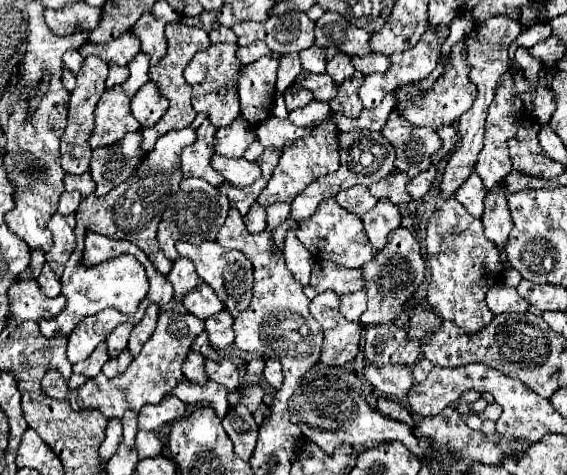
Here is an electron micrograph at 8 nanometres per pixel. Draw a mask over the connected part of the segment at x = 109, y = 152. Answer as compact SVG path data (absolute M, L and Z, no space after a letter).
M128 132L120 142L104 148L96 148L92 152L92 164L90 174L96 182L96 196L106 196L114 186L130 178L138 164L146 158L146 152L142 150L142 134Z

